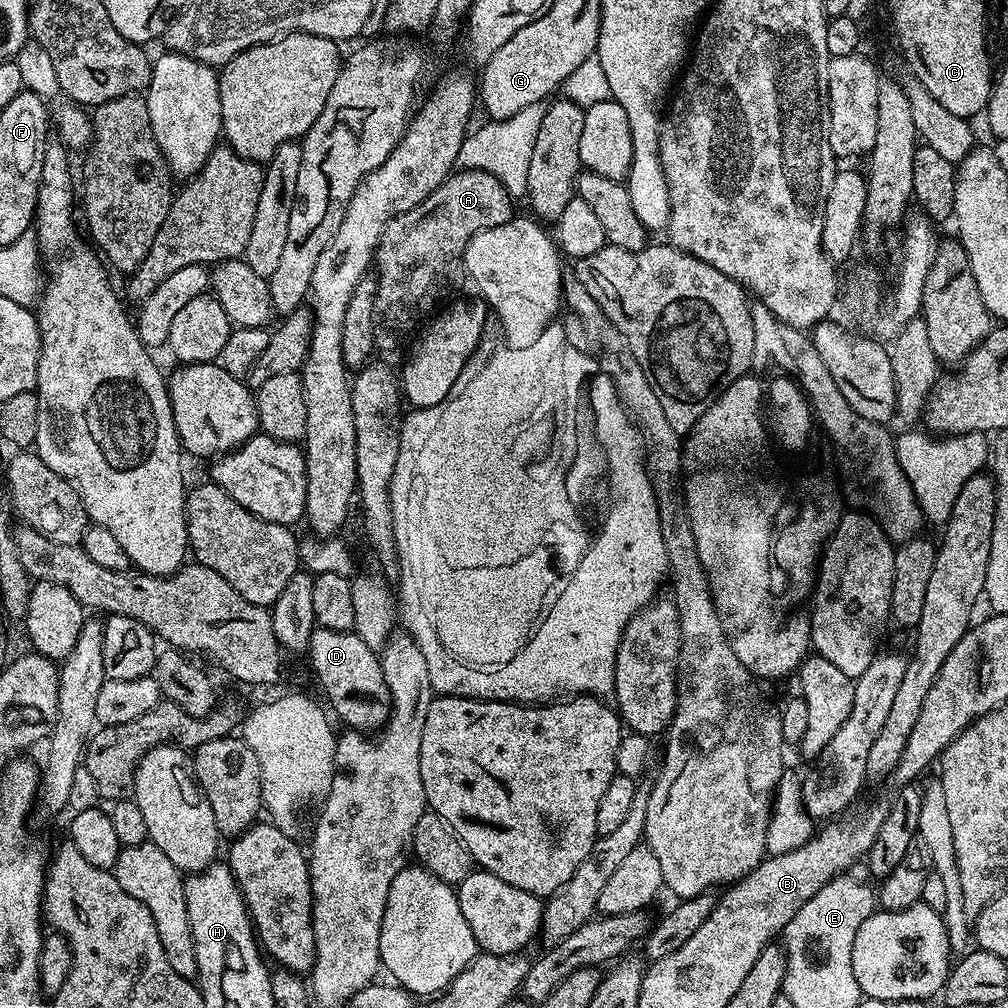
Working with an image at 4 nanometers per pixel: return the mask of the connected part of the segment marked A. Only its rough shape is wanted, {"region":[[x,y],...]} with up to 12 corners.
{"region":[[456,170],[376,247],[376,347],[449,299],[470,238],[512,219],[494,174]]}

